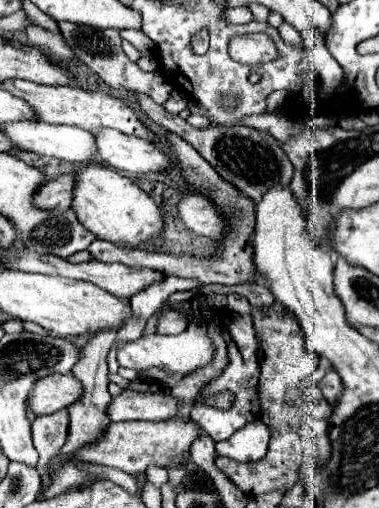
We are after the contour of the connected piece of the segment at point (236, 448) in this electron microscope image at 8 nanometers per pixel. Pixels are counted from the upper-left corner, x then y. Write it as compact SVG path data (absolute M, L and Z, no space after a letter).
M263 422L249 424L231 438L216 442L215 454L237 462L257 462L267 454L269 436L269 428Z

